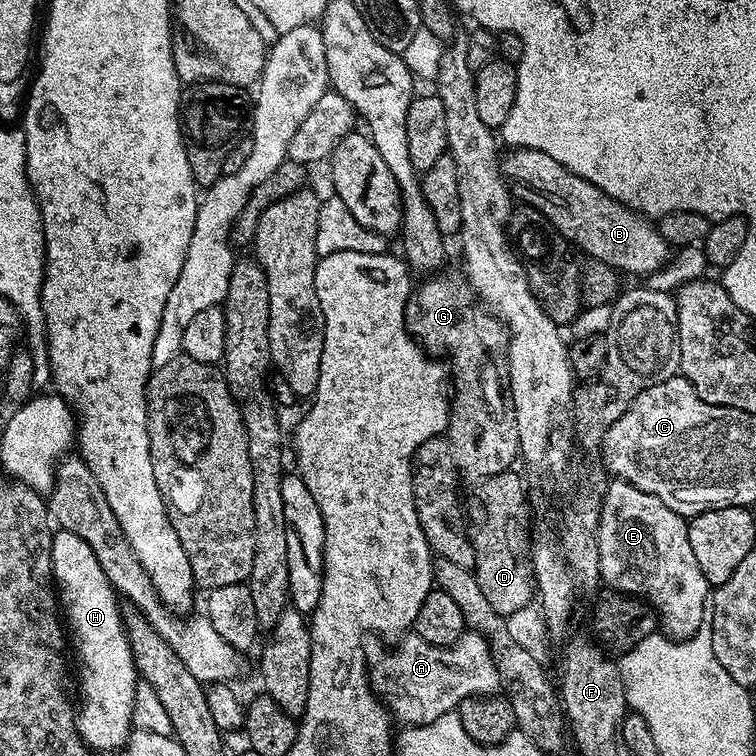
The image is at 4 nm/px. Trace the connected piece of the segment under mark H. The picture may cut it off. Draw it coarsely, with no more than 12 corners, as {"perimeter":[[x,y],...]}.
{"perimeter":[[57,531],[58,604],[80,659],[76,725],[97,753],[134,731],[138,673],[94,550]]}

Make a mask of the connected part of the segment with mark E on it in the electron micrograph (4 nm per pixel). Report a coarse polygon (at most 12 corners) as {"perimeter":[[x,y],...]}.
{"perimeter":[[613,479],[600,580],[646,601],[673,640],[706,622],[688,520]]}

